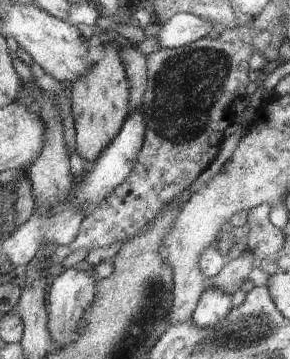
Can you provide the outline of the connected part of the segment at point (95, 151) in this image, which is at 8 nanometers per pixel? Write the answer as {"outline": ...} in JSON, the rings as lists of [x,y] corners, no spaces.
{"outline":[[[103,43],[105,55],[93,64],[88,75],[70,86],[71,115],[76,131],[77,155],[86,168],[98,160],[101,152],[117,137],[123,122],[130,114],[130,83],[120,56],[118,44]]]}

